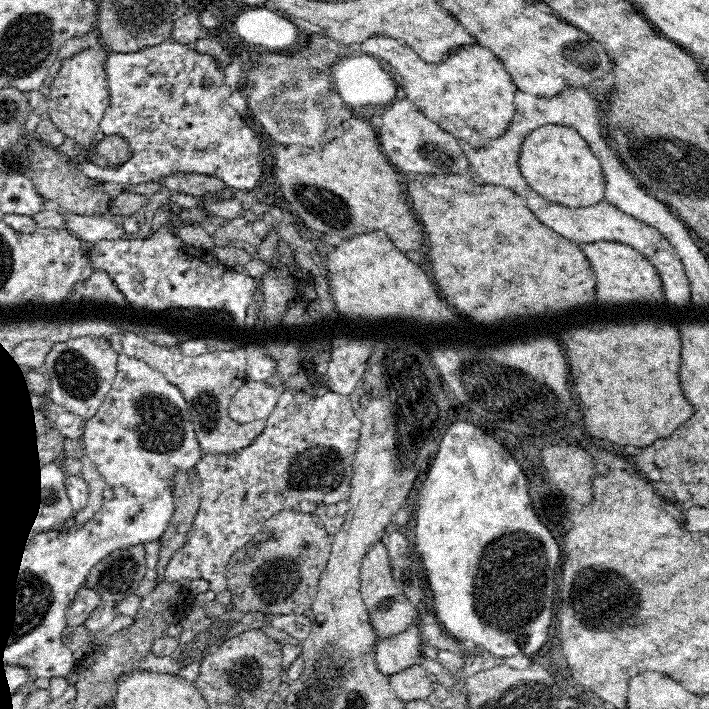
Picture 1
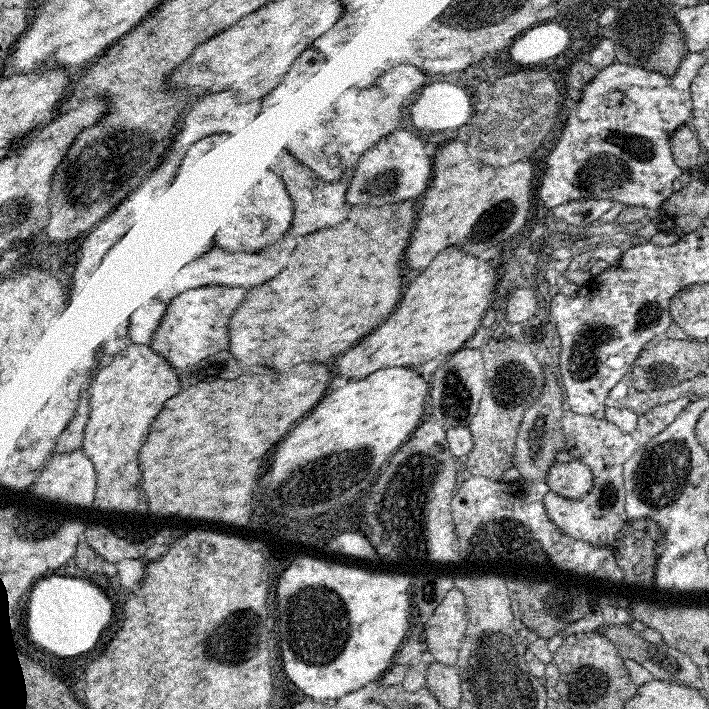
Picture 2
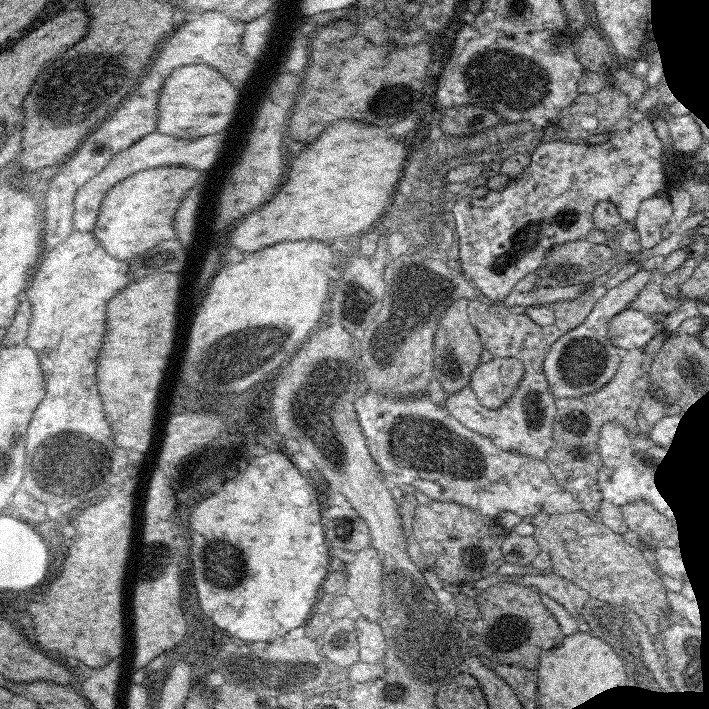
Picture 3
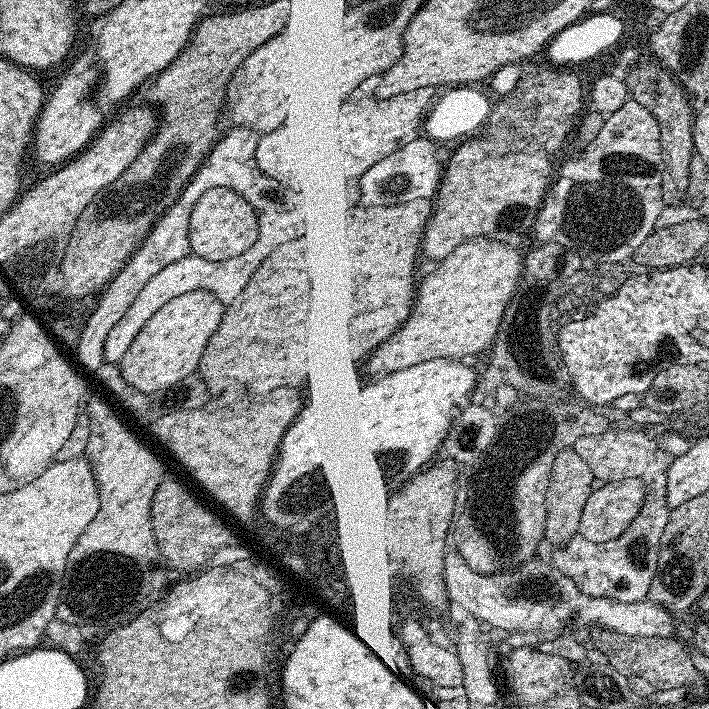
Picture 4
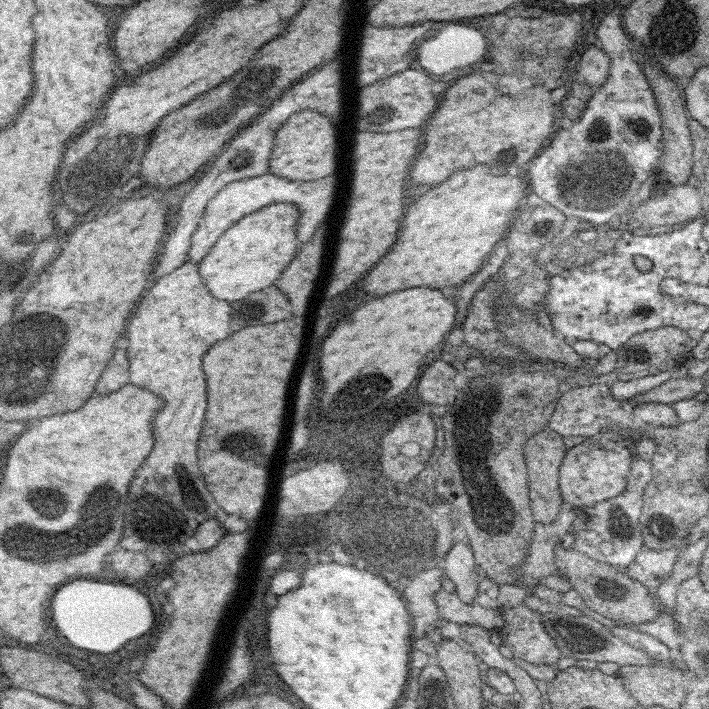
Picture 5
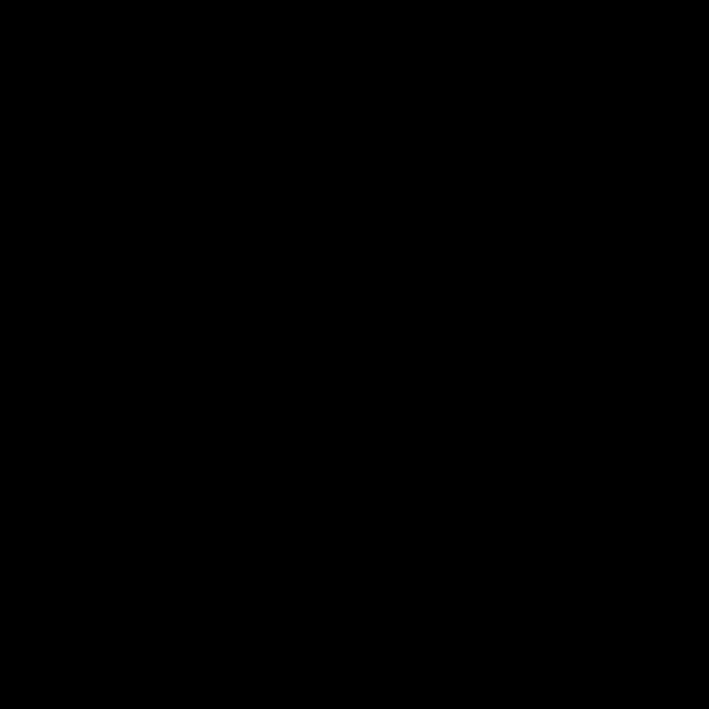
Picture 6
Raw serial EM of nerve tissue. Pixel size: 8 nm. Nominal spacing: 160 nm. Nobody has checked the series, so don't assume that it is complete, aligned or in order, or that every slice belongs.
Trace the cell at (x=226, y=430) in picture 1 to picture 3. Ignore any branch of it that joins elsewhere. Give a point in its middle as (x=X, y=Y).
(x=523, y=424)

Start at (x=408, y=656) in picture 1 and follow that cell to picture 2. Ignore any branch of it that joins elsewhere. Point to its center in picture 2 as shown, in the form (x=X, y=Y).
(x=445, y=683)

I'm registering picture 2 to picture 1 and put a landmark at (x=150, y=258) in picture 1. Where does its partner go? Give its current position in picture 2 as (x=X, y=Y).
(x=642, y=259)

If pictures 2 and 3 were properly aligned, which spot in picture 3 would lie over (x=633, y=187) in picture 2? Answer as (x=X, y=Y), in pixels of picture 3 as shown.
(x=530, y=86)

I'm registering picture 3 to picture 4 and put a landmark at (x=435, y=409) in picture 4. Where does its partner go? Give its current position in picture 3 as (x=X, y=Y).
(x=327, y=278)

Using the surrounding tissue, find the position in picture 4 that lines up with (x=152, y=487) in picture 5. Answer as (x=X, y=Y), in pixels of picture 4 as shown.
(x=108, y=546)

